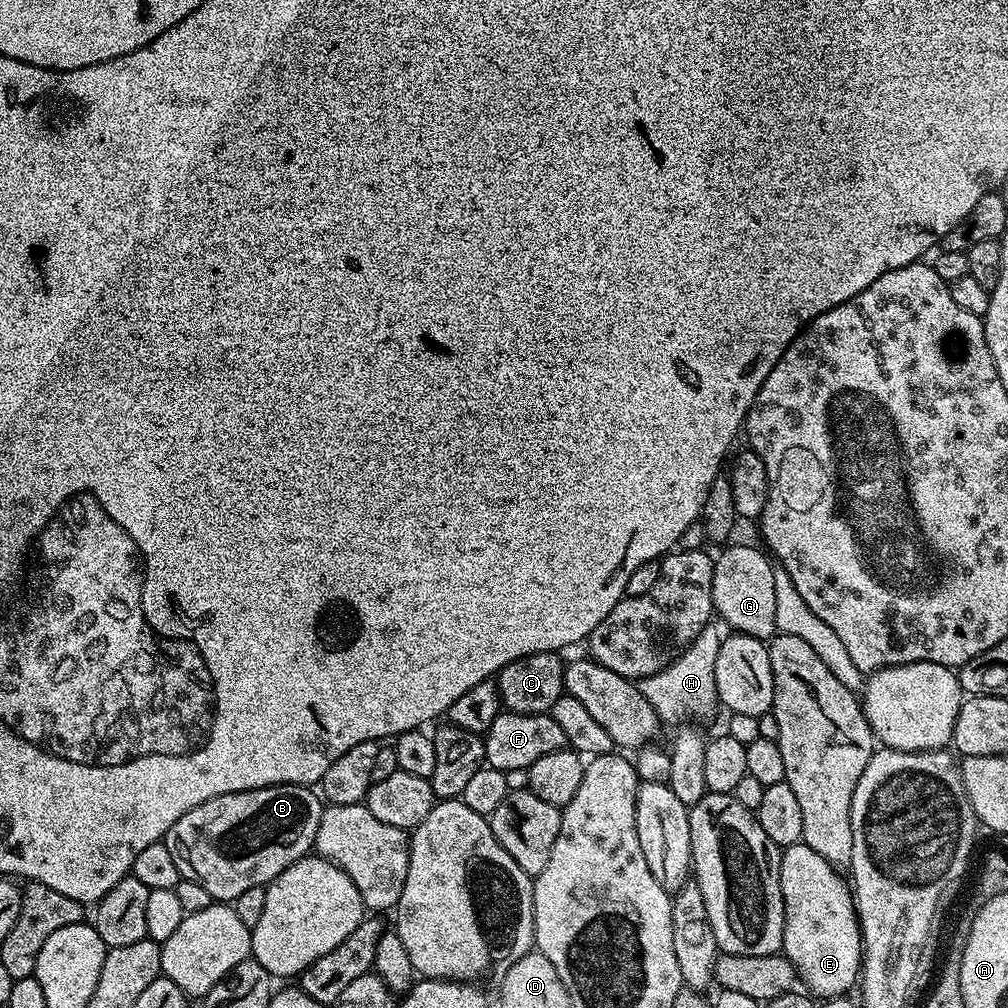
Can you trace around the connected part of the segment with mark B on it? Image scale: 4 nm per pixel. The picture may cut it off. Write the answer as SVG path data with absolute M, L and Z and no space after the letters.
M275 784L210 798L202 802L202 806L194 806L194 810L182 814L182 818L178 818L174 826L170 826L162 842L174 857L183 879L198 882L198 886L204 887L212 895L213 901L234 902L238 894L245 890L271 884L274 878L278 878L278 874L282 874L282 870L313 851L318 822L325 805L321 797L315 791L312 793L312 790L303 784Z

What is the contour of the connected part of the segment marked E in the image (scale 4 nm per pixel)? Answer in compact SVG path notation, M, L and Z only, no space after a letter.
M804 843L783 849L780 858L780 885L784 899L783 955L796 967L797 977L813 997L831 998L851 993L862 972L862 941L860 919L856 917L856 902L849 881L822 854L814 854Z

